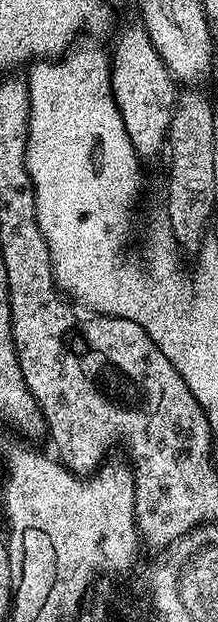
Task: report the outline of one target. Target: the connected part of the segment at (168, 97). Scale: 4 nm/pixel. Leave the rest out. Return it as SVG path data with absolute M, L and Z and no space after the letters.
M140 23L129 24L118 34L113 52L111 48L111 75L113 101L119 106L119 114L137 155L142 158L157 156L160 152L162 155L169 135L169 123L177 106L179 85Z

